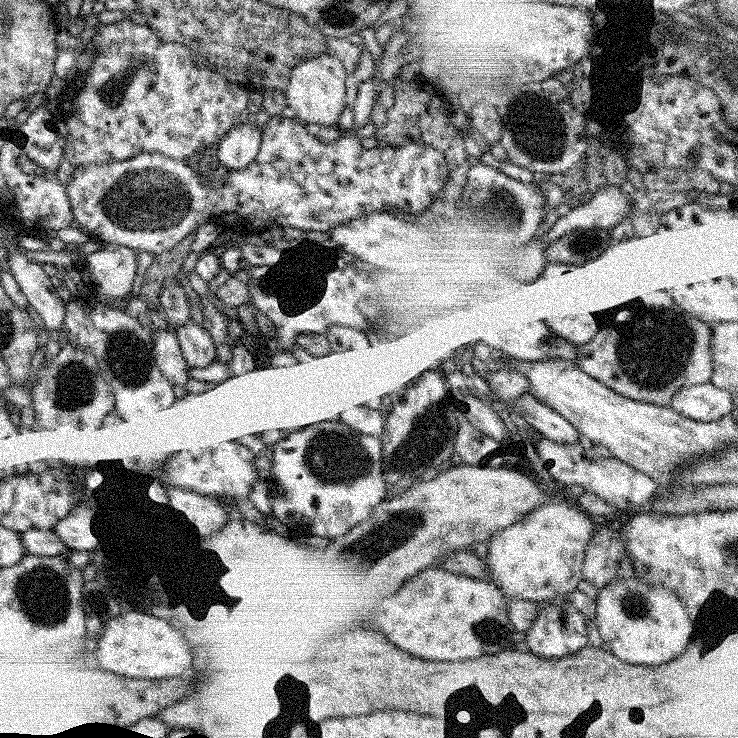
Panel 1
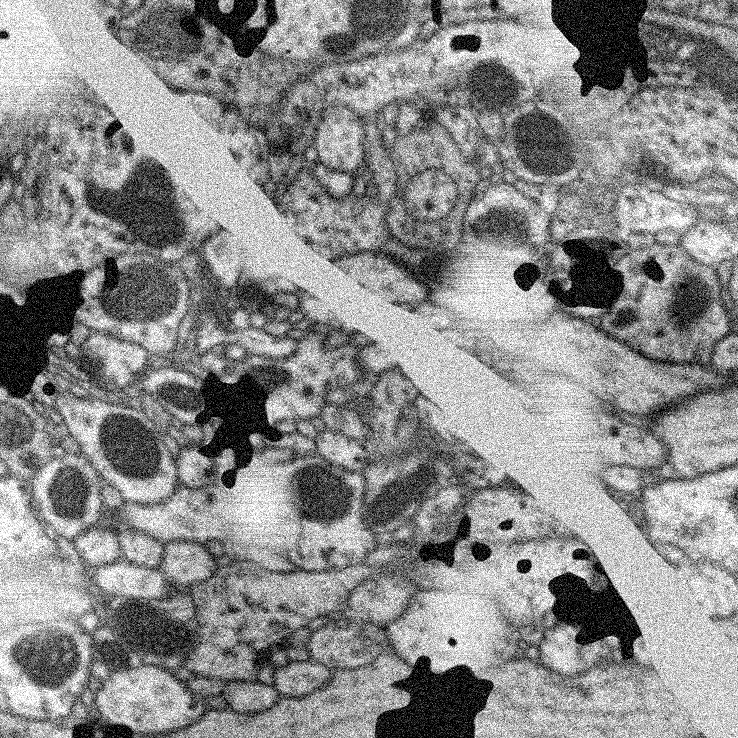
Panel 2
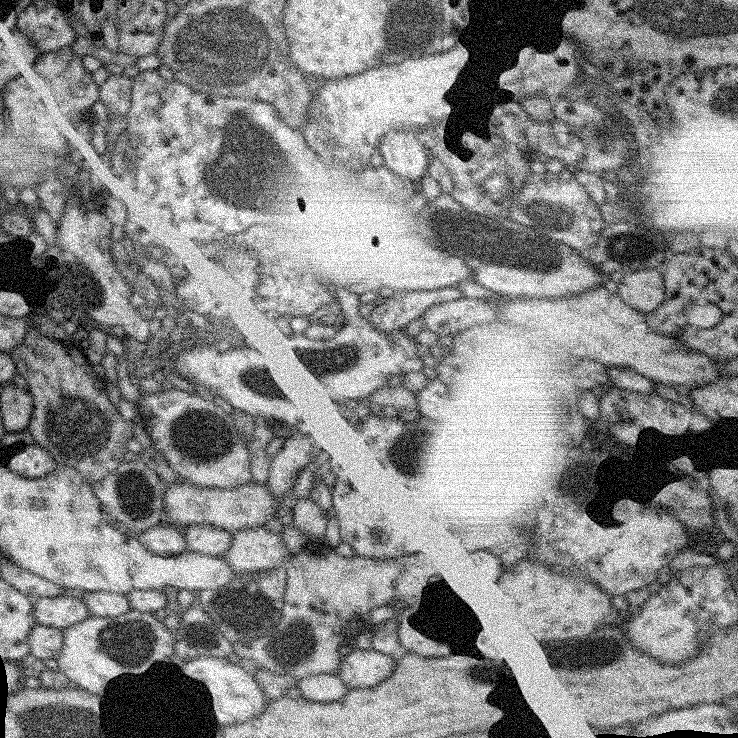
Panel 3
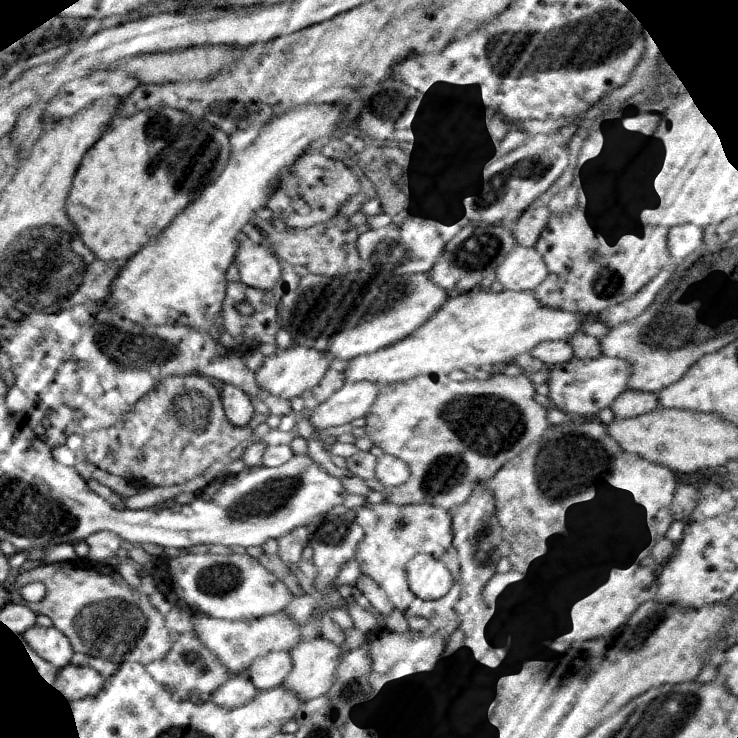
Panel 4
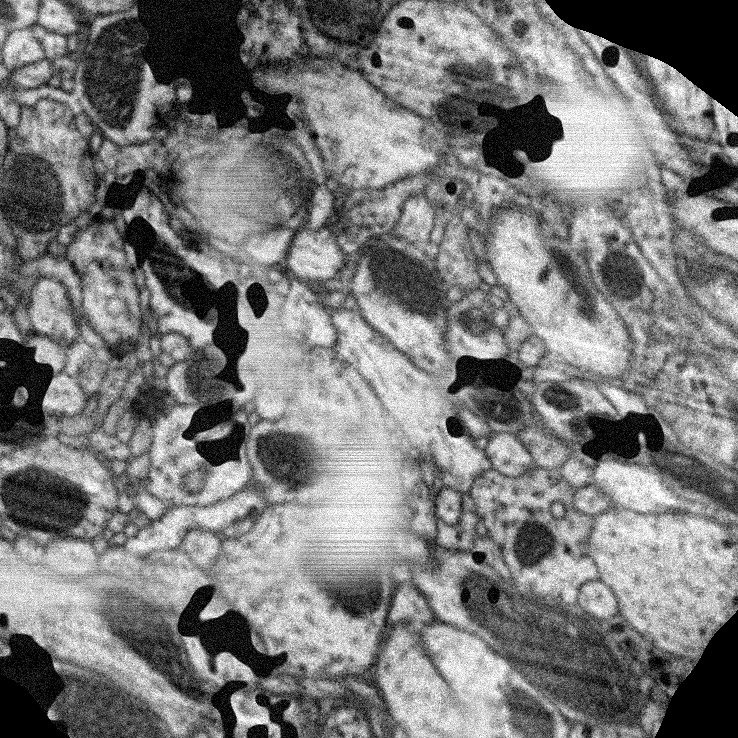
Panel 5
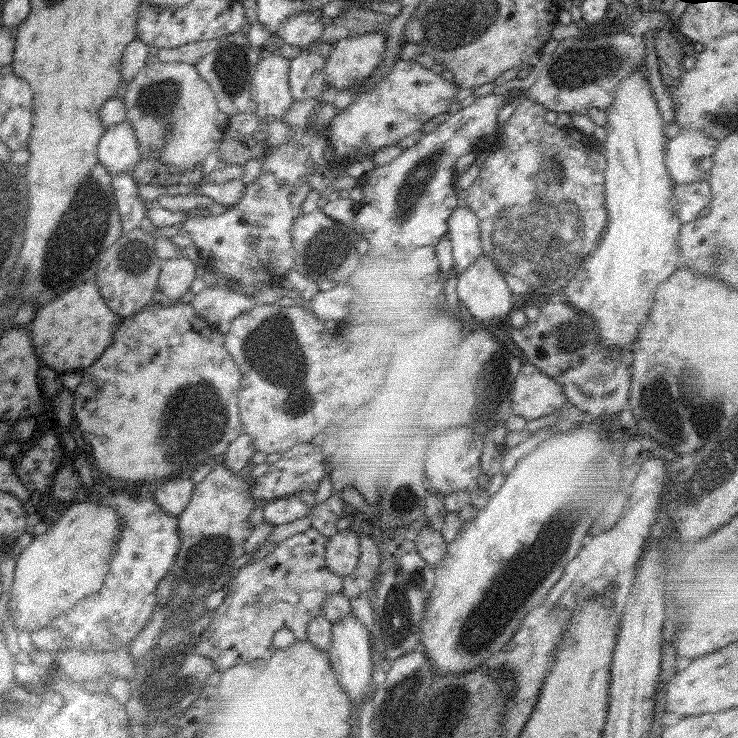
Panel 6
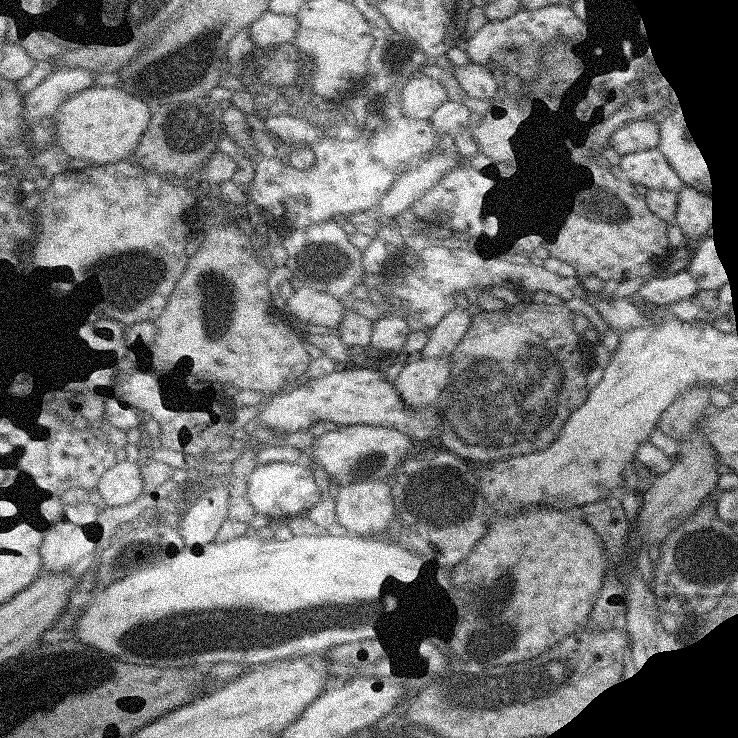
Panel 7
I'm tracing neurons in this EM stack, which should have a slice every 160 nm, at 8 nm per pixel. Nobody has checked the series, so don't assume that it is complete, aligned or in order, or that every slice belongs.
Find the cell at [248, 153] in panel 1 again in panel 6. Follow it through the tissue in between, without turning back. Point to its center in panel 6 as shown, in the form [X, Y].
[465, 245]

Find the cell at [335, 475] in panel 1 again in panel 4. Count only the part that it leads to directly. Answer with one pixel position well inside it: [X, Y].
[394, 535]

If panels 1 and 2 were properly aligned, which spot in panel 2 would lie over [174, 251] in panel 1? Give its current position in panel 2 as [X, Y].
[175, 347]

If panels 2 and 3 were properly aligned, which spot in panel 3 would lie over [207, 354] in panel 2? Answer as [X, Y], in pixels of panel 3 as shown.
[308, 324]

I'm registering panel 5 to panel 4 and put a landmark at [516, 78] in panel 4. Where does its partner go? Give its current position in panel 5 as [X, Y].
[692, 384]

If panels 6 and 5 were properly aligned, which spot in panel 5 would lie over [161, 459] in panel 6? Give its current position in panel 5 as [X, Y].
[360, 602]

